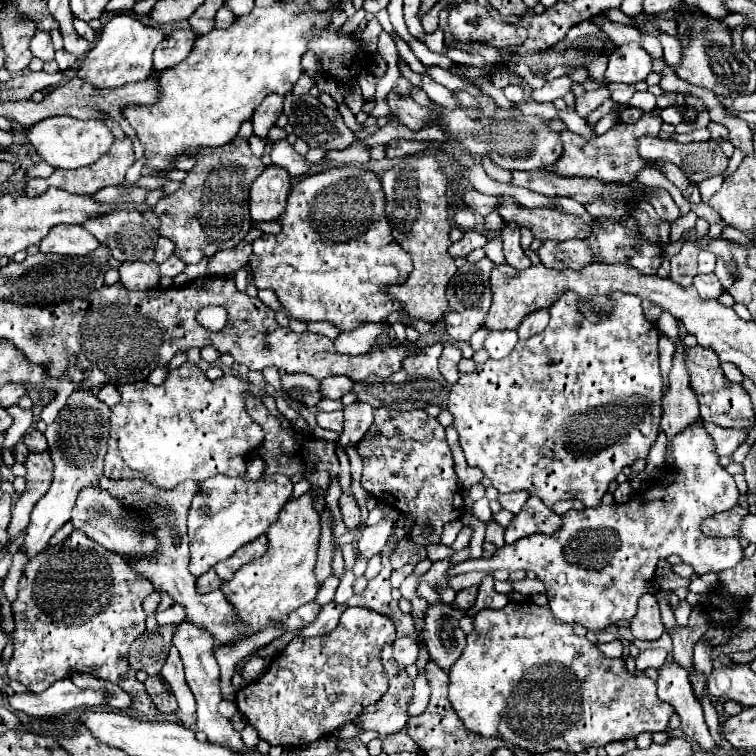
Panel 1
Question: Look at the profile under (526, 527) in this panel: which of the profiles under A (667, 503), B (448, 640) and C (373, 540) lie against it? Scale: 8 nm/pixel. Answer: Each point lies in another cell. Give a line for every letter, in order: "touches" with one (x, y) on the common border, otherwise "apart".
A: touches (537, 533)
B: apart
C: apart

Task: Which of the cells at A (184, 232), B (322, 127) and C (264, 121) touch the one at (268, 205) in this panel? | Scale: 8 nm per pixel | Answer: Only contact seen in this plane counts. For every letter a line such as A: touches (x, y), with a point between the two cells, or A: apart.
A: touches (249, 192)
B: apart
C: apart

